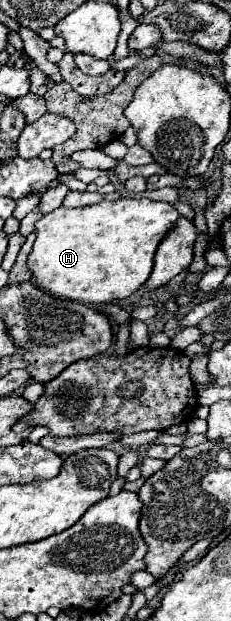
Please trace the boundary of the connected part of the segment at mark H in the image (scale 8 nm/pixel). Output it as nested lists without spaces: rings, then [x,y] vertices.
[[[119,198],[113,202],[101,200],[99,204],[75,210],[61,206],[37,222],[37,240],[27,260],[33,270],[33,282],[53,296],[77,300],[83,304],[103,304],[129,298],[149,278],[155,250],[179,218],[181,216],[173,204],[149,198]]]

